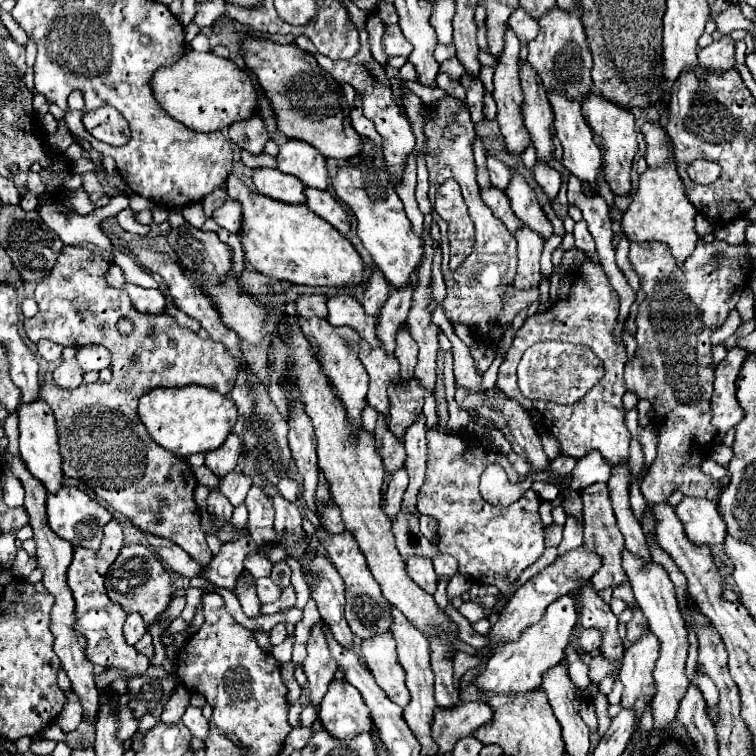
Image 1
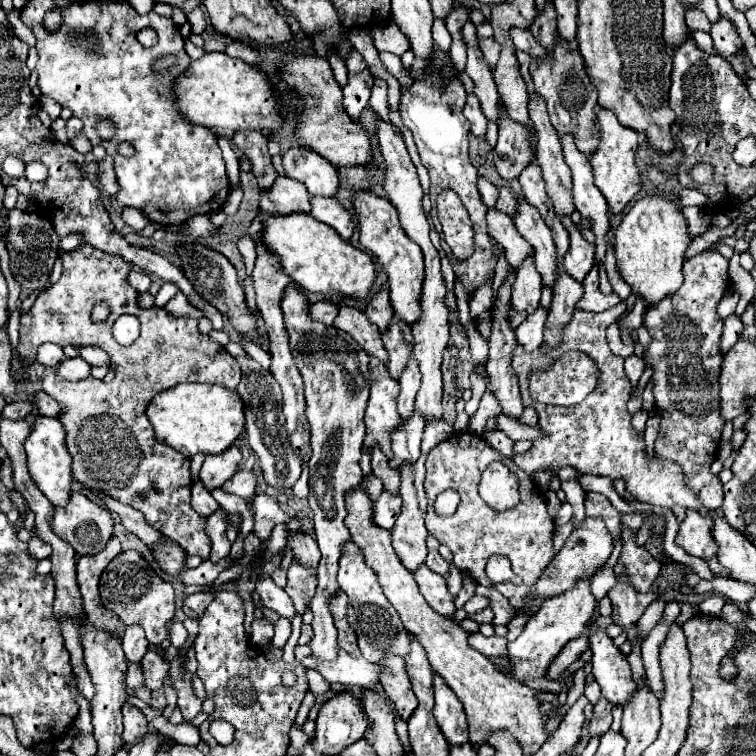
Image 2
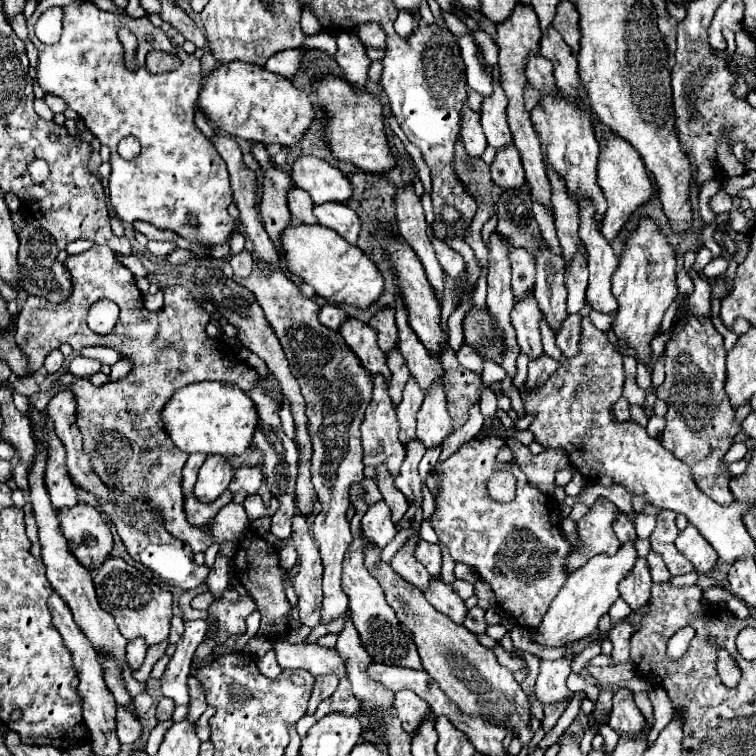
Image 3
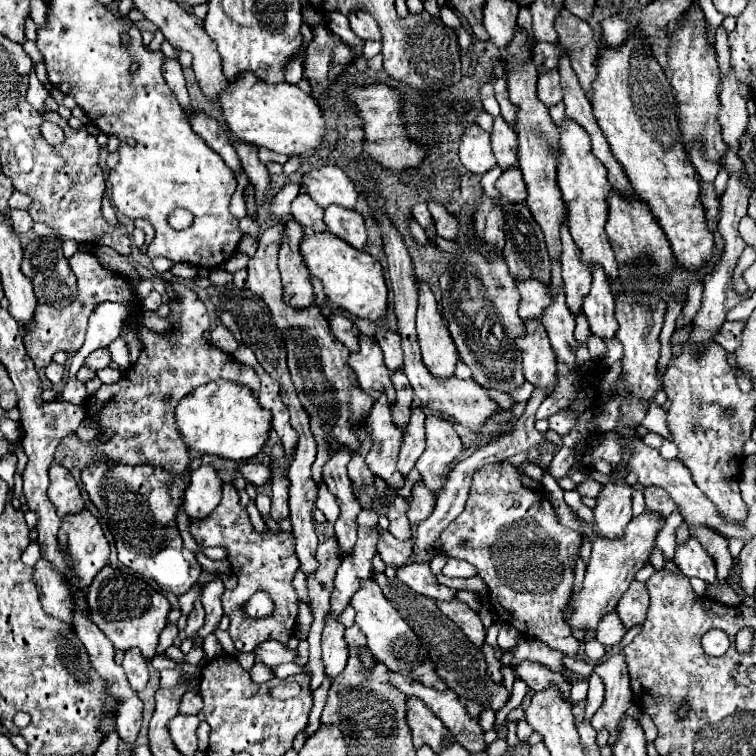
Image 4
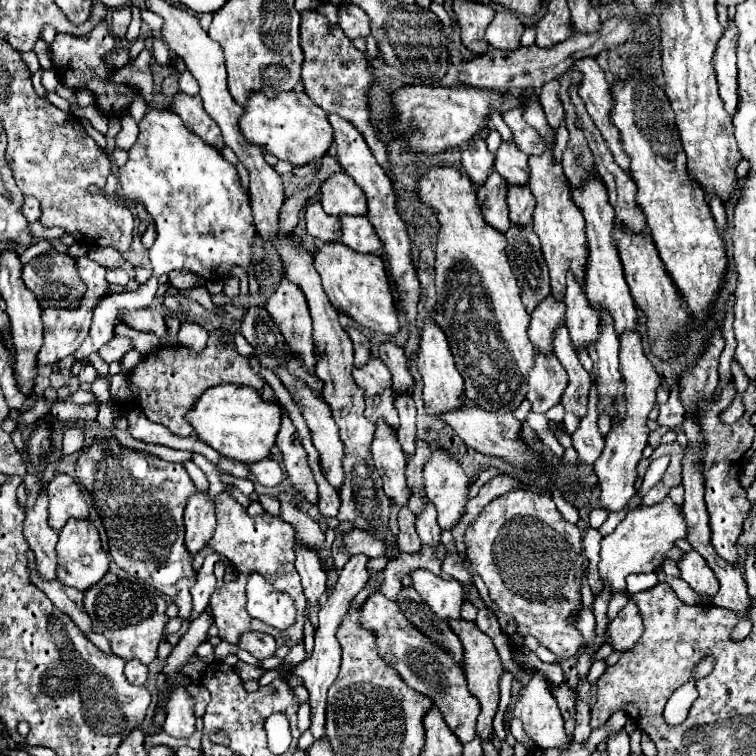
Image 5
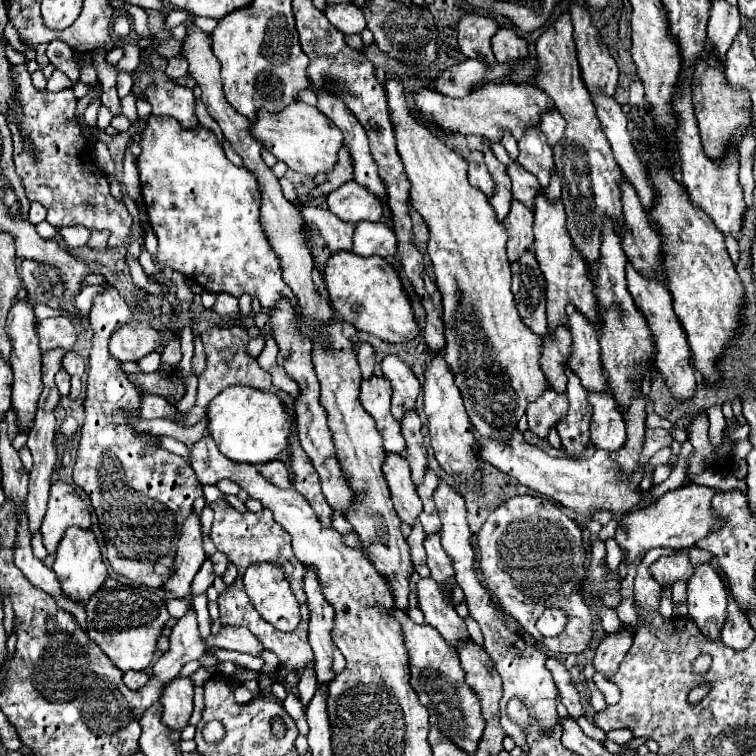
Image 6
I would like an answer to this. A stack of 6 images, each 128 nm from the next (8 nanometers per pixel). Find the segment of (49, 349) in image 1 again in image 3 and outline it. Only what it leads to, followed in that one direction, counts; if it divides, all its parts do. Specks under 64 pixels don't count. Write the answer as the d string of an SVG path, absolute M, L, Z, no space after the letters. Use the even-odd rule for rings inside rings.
M56 348L56 350L52 350L52 352L46 356L44 368L54 374L54 372L58 372L58 370L62 368L62 364L64 364L64 356L62 356L62 352Z

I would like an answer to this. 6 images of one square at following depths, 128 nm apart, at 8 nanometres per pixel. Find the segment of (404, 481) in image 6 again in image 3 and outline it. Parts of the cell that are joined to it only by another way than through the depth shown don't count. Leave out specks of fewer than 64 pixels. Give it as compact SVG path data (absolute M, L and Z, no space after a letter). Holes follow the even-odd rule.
M374 376L374 392L372 402L366 408L366 416L362 422L362 448L364 448L364 464L366 466L378 466L384 462L392 476L400 472L400 464L404 460L404 446L398 440L398 420L396 420L396 406L392 404L388 396L388 382L384 376Z

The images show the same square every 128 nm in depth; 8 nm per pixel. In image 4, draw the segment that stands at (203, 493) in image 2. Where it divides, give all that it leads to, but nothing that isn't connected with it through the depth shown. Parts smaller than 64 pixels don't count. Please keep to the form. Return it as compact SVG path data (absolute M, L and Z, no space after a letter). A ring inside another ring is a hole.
M224 484L224 496L212 516L206 516L206 520L190 520L190 534L194 540L208 548L208 546L222 546L228 552L228 562L232 564L234 574L238 576L238 586L232 592L222 594L222 606L224 614L230 616L230 636L234 640L234 646L238 652L252 652L256 644L262 644L264 640L280 640L282 644L288 642L288 638L294 634L294 624L296 624L296 614L298 614L298 596L292 588L292 576L298 568L296 552L294 552L294 538L288 532L266 532L258 534L246 510L238 504L238 492L232 484ZM254 592L268 592L268 596L274 602L274 612L272 616L260 618L260 620L250 620L244 616L238 606L246 602Z

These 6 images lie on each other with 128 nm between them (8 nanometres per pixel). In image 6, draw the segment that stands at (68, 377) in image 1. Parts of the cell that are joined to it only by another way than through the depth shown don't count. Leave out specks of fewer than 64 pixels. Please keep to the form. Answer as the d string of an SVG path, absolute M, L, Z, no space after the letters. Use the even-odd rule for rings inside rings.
M130 322L112 334L108 350L112 352L112 358L118 362L126 360L136 362L142 356L154 352L158 346L160 346L160 336L156 328L146 326L142 322Z

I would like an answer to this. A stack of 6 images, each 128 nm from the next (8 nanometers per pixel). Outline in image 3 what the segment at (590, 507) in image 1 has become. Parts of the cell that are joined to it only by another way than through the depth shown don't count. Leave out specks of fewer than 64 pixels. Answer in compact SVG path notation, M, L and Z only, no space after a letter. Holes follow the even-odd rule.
M655 552L648 554L648 565L650 566L650 572L653 582L660 583L670 579L670 573L663 562L662 557ZM630 618L618 620L616 626L612 626L608 630L608 638L614 644L614 650L612 650L614 664L626 662L630 658L630 638L632 638L632 632L636 632L636 628L634 628Z

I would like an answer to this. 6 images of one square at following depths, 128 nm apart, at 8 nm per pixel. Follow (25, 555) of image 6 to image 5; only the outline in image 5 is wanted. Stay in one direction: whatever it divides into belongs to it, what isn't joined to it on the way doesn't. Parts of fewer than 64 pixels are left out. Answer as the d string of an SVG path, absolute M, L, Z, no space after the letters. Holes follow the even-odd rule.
M34 562L28 564L30 574L32 574L32 582L52 600L52 604L62 610L64 614L68 614L72 618L72 622L80 628L82 634L90 634L92 632L92 620L88 620L88 614L84 610L84 592L76 590L76 588L68 588L64 584L60 584L58 580L46 582L40 580L40 576L34 570Z

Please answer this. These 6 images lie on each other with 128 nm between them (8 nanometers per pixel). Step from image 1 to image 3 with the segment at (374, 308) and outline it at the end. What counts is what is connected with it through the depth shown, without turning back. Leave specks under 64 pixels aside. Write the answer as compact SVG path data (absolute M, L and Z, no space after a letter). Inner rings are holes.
M386 306L386 308L378 310L368 324L378 332L378 346L384 352L388 352L396 344L396 340L398 340L396 310L394 310L394 306Z

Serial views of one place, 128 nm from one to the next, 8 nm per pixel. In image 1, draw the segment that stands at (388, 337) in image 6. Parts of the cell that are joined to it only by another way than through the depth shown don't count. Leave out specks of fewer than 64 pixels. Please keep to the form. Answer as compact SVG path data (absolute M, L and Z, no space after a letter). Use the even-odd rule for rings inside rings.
M228 176L226 188L232 200L242 204L240 240L246 262L272 280L310 286L356 286L362 280L362 258L354 246L324 218L318 218L306 204L280 204Z

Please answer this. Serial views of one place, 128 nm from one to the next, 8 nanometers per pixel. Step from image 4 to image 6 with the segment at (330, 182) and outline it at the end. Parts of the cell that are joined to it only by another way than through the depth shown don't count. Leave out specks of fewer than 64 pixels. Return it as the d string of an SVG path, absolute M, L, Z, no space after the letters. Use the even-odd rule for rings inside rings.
M354 180L332 190L326 202L328 210L344 222L352 224L356 224L358 220L378 222L382 218L382 204L378 202L378 198Z

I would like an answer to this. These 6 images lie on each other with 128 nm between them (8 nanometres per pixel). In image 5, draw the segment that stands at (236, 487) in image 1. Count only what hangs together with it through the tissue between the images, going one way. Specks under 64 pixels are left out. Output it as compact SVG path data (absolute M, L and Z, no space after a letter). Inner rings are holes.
M193 453L193 462L204 472L209 482L208 495L210 500L214 501L220 492L225 491L226 485L221 481L221 474L216 464L207 460L198 453ZM264 458L264 460L256 462L256 464L250 464L248 468L250 468L254 480L260 482L262 486L276 486L276 484L280 484L282 478L284 478L282 468L280 468L280 464L278 464L276 460Z

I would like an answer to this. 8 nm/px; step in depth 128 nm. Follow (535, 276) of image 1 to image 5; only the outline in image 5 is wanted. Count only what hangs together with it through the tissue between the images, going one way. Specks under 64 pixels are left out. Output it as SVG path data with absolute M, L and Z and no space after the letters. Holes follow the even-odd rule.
M536 350L534 368L528 376L528 400L534 412L546 412L554 404L560 402L560 396L568 384L568 376L564 368L560 368L560 360L556 354L544 354Z

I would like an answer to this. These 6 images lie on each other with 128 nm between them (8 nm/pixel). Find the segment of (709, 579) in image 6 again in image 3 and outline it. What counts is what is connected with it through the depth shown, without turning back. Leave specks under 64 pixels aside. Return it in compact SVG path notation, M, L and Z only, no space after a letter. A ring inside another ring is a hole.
M688 524L686 530L678 534L676 548L694 564L696 572L700 574L710 572L718 560L716 550L704 540L704 536L700 536L700 532L696 532L696 528L692 528L692 524Z

